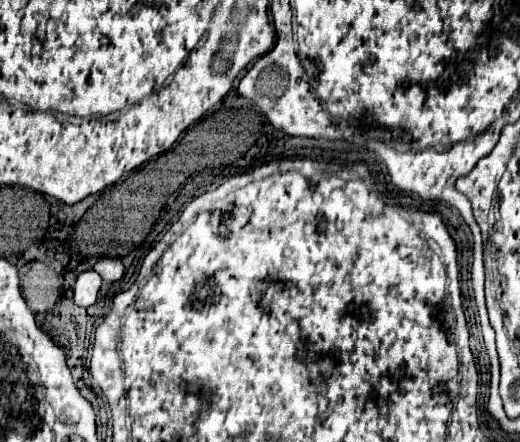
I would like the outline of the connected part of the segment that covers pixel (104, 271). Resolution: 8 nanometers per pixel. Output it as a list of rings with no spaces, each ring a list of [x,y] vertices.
[[[101,258],[93,268],[105,282],[117,282],[125,272],[123,262],[119,258]]]

